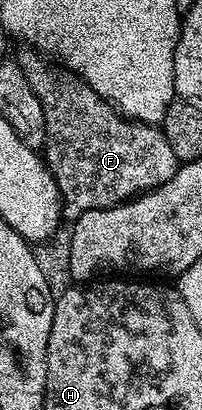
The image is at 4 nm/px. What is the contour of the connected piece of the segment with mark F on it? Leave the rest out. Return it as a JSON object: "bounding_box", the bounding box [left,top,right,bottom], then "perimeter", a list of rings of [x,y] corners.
{"bounding_box":[26,56,178,220],"perimeter":[[[35,56],[26,65],[26,73],[29,84],[34,88],[34,92],[38,96],[38,100],[44,109],[44,119],[46,120],[46,136],[44,137],[44,145],[42,147],[42,157],[48,163],[48,171],[56,177],[58,184],[58,192],[62,203],[62,214],[65,219],[75,220],[80,218],[86,212],[91,210],[101,210],[107,206],[117,206],[120,202],[126,202],[129,198],[136,197],[137,194],[145,194],[147,190],[158,188],[162,184],[166,184],[166,180],[170,180],[170,176],[174,176],[178,159],[174,156],[174,148],[170,148],[170,144],[166,140],[163,129],[159,125],[149,124],[147,122],[134,122],[124,117],[112,103],[105,100],[102,96],[98,96],[98,92],[94,88],[90,88],[82,81],[77,80],[72,76],[64,76],[61,82],[55,82],[48,75],[48,70],[44,67],[45,59],[40,56]]]}

